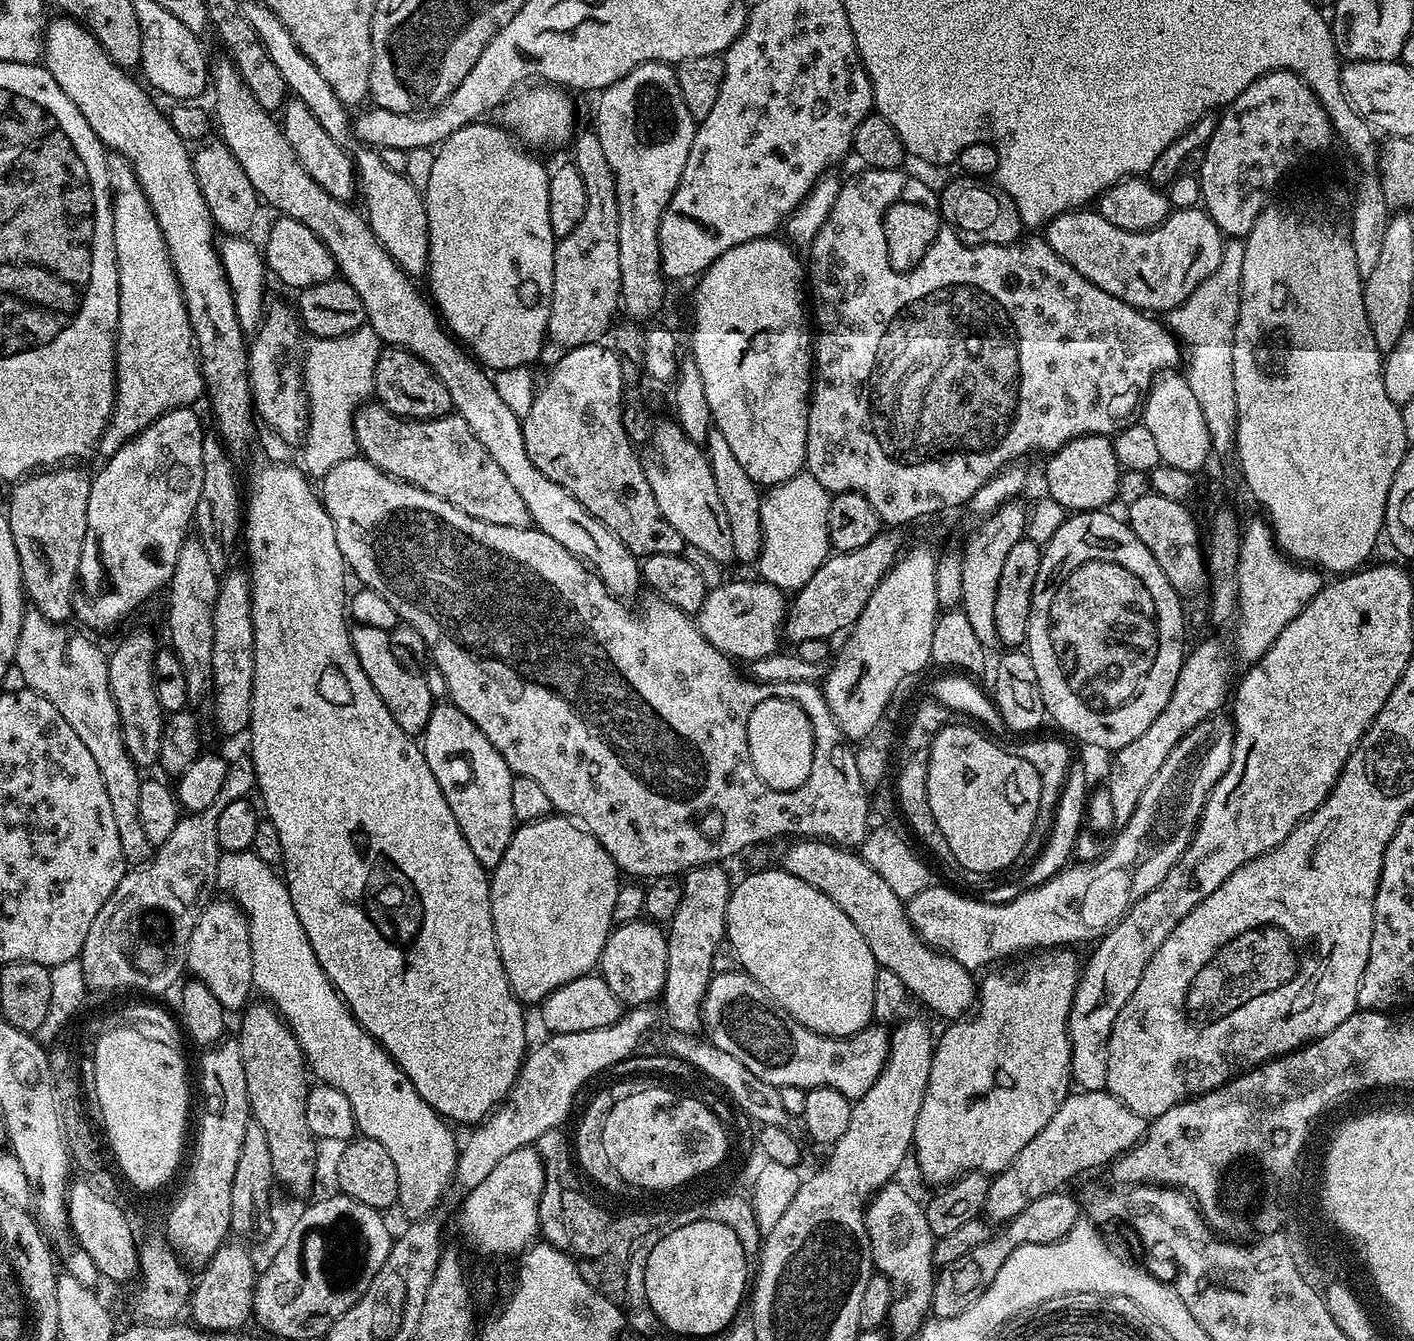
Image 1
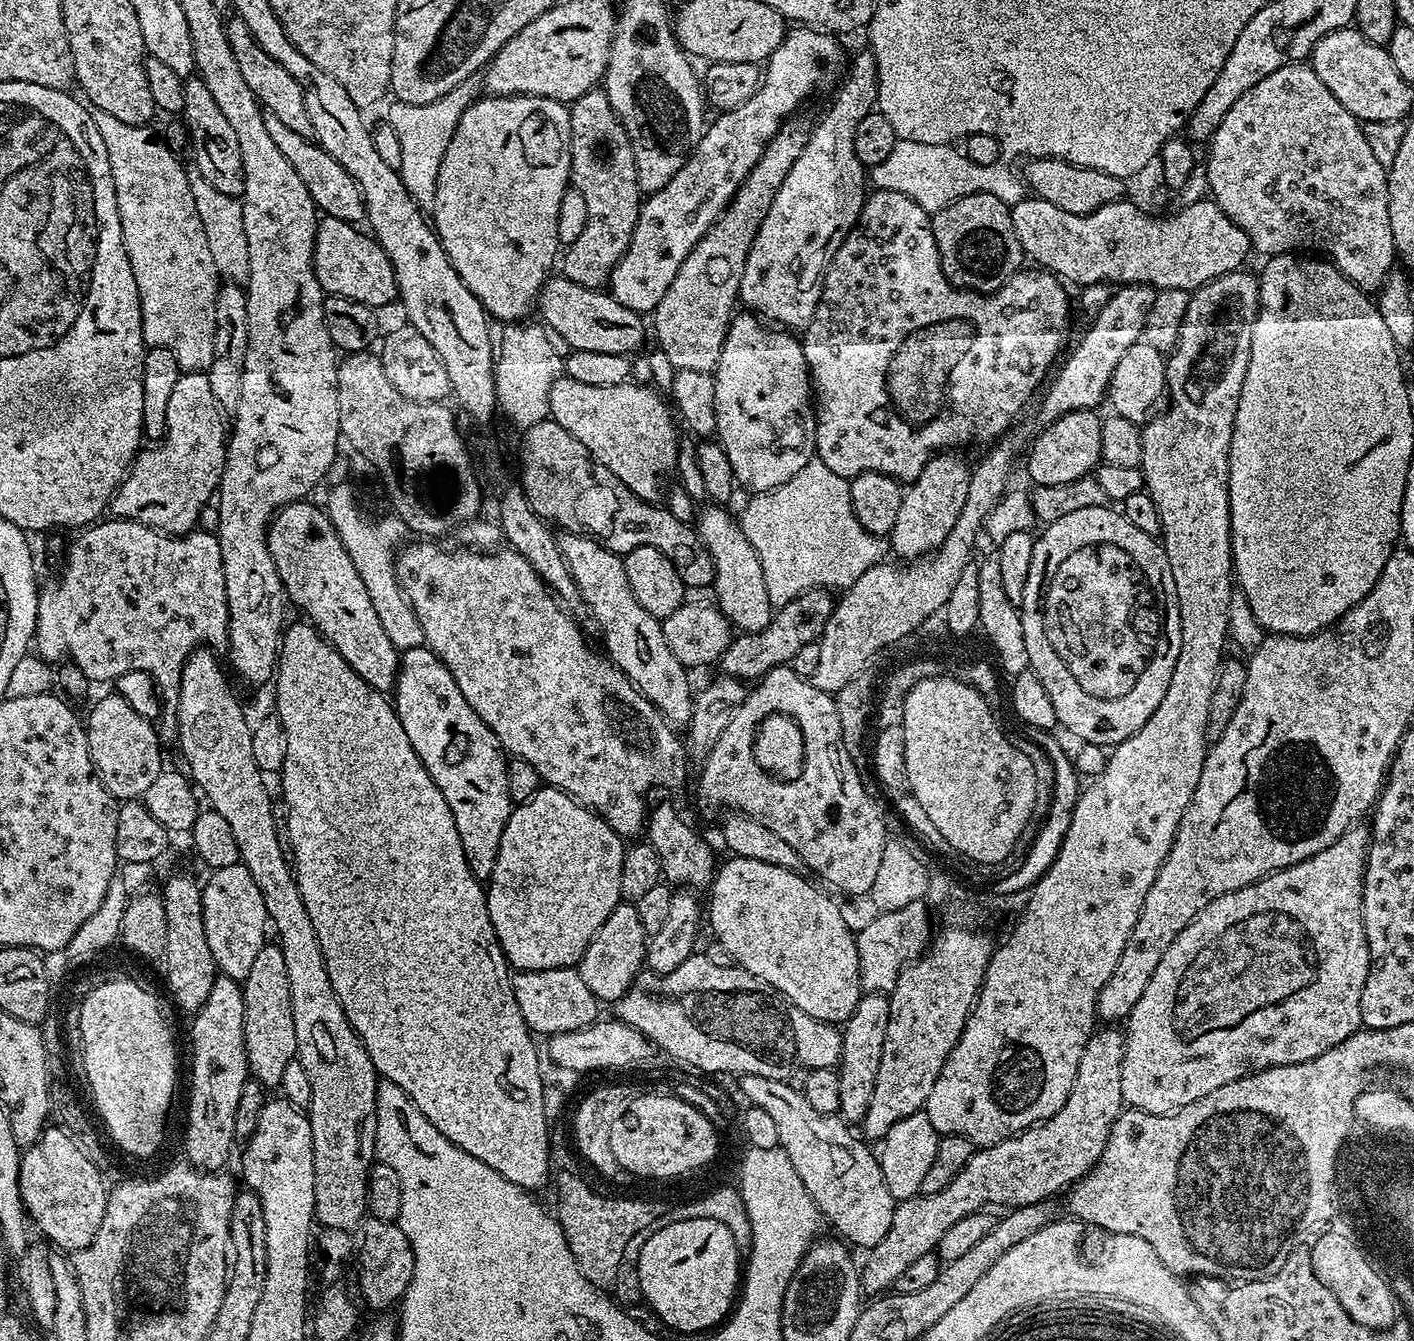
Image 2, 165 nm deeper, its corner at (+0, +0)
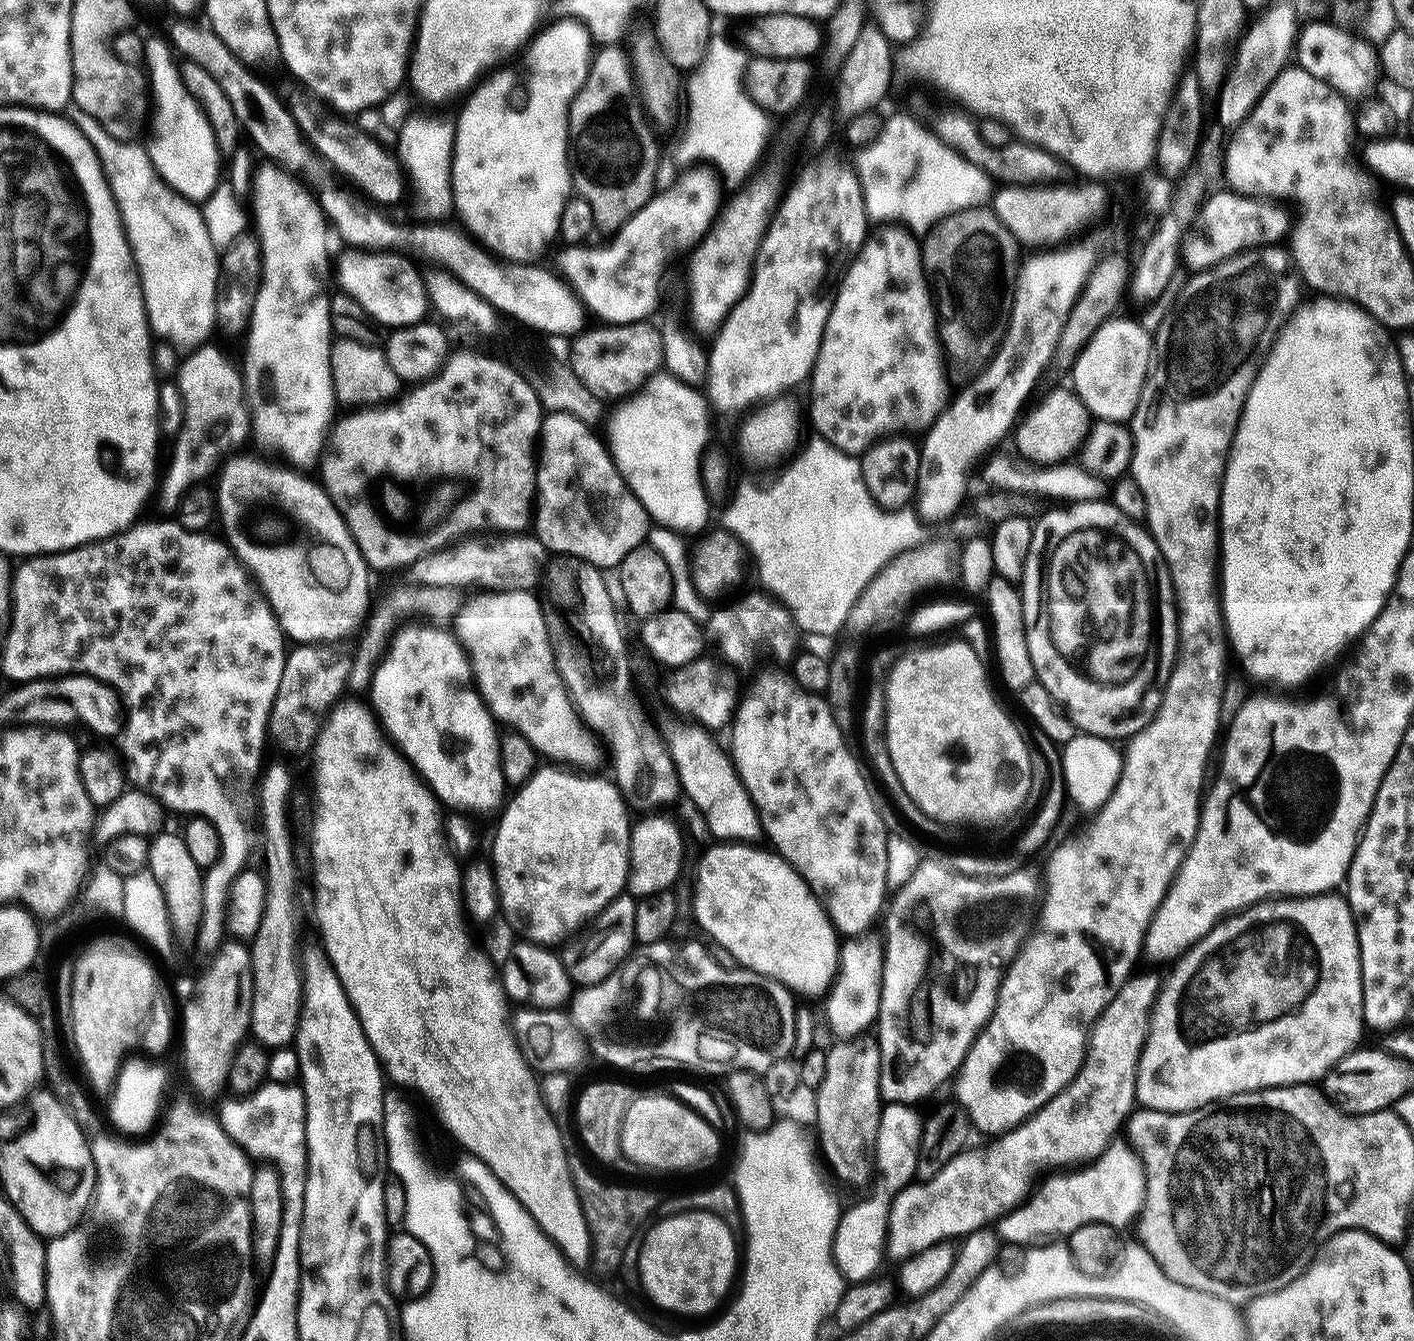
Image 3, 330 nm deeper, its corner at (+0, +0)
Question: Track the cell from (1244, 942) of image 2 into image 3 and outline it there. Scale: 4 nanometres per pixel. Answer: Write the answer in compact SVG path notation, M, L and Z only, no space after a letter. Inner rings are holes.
M1321 894L1299 898L1272 898L1253 904L1233 915L1224 917L1179 957L1176 969L1163 981L1160 995L1152 1005L1152 1018L1148 1022L1148 1037L1138 1062L1136 1075L1136 1104L1154 1112L1193 1112L1207 1104L1214 1104L1243 1092L1260 1092L1263 1088L1285 1088L1291 1084L1312 1084L1323 1081L1324 1075L1343 1056L1356 1051L1360 1035L1366 1032L1364 1023L1364 991L1360 943L1356 937L1356 919L1347 899L1340 894Z

